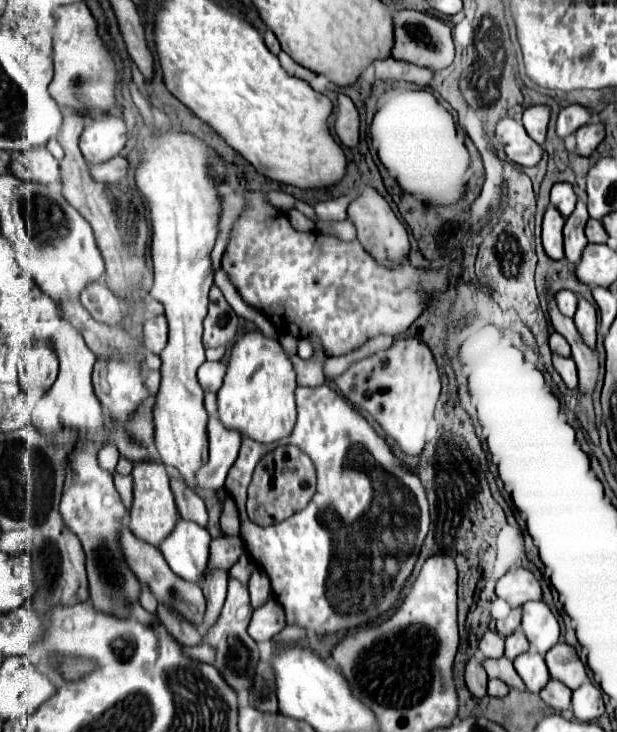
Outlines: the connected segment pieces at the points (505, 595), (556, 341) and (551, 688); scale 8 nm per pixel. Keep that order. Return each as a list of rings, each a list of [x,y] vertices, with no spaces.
[[[513,568],[497,580],[497,596],[517,608],[529,600],[541,600],[541,586],[525,568]]]
[[[553,332],[553,334],[551,334],[549,346],[551,346],[551,352],[555,352],[555,354],[559,354],[559,356],[565,356],[565,358],[571,356],[571,348],[569,348],[567,340],[565,340],[559,332]]]
[[[549,680],[547,682],[547,686],[541,690],[541,700],[547,704],[547,706],[551,706],[551,708],[555,708],[555,710],[567,710],[569,706],[571,706],[571,690],[565,686],[565,684],[561,684],[559,680]]]

